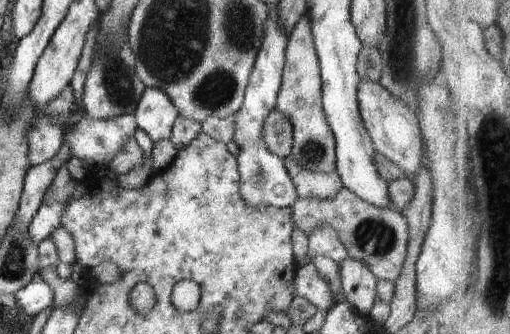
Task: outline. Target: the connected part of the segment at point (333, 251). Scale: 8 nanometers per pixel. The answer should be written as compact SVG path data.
M330 226L314 228L306 238L308 238L308 255L310 250L310 256L326 256L338 266L349 257L338 234Z

